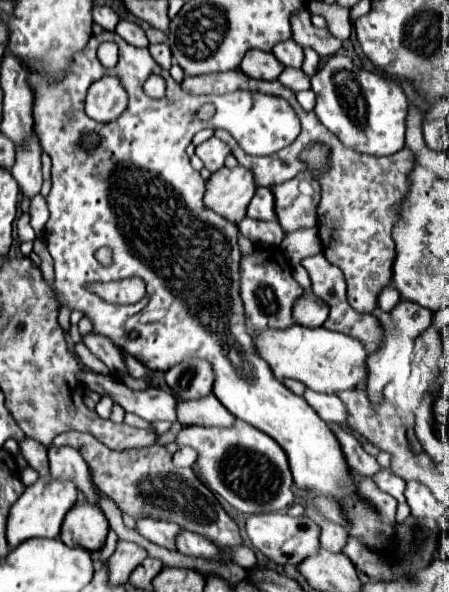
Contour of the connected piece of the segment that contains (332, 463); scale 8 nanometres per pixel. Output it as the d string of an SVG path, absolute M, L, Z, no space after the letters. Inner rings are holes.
M104 32L104 34L100 34L100 36L92 36L90 42L86 44L86 48L84 48L82 52L76 54L74 64L72 64L72 68L70 68L70 72L68 72L68 76L66 76L64 80L60 80L60 82L48 82L48 80L44 80L40 74L30 72L30 84L34 86L34 96L36 96L36 102L34 102L34 130L40 134L40 144L42 144L42 148L44 148L44 150L50 154L50 158L52 158L52 190L50 190L50 194L48 194L50 220L48 220L48 224L46 224L46 248L48 248L52 260L54 260L54 274L56 274L56 276L54 276L54 284L52 284L52 288L54 288L54 292L56 292L56 298L58 298L60 306L66 304L66 306L70 306L70 310L82 310L82 312L92 320L94 332L108 336L118 348L122 348L122 350L126 350L128 354L132 354L134 358L138 358L148 370L166 372L170 366L182 362L182 358L188 358L188 356L206 358L206 360L214 366L214 374L216 374L214 394L216 394L216 398L218 398L218 400L220 400L220 402L222 402L222 404L224 404L224 406L226 406L236 418L240 418L240 420L244 420L244 422L256 426L258 430L270 434L270 436L282 446L282 450L284 450L286 456L288 456L290 470L292 470L292 476L294 476L296 486L298 486L300 490L312 490L312 492L320 492L320 494L324 494L324 496L336 498L338 504L342 506L342 512L346 514L346 520L350 522L350 534L352 534L354 538L358 538L366 548L378 552L380 556L384 556L386 552L392 552L392 550L394 550L392 544L394 544L394 532L396 532L396 528L394 528L394 524L386 524L386 522L380 518L380 514L374 510L374 506L370 506L370 502L368 502L366 498L360 498L360 496L358 496L358 486L356 486L356 480L354 480L354 476L352 476L352 468L346 464L346 458L344 458L344 452L342 452L342 448L340 448L340 442L338 442L338 438L334 436L334 432L330 430L330 426L328 426L328 424L326 424L326 422L324 422L324 420L322 420L322 418L320 418L320 416L318 416L318 414L316 414L316 412L304 402L302 396L296 396L296 394L290 392L282 382L278 382L276 376L272 374L272 370L266 366L266 362L264 362L262 358L258 358L258 354L254 352L252 338L250 338L250 334L246 332L246 324L244 324L244 306L242 306L242 300L240 300L240 274L238 274L240 248L238 248L238 242L236 242L236 238L238 238L238 226L232 224L232 222L226 222L222 216L214 214L212 210L206 210L206 206L204 206L204 202L202 202L202 198L204 198L204 180L202 180L200 174L190 166L190 160L188 160L188 156L186 156L186 146L192 142L194 134L200 132L200 130L204 130L204 128L214 128L214 130L216 130L216 128L224 128L224 130L228 130L228 132L238 140L238 144L242 144L242 150L244 150L246 154L250 154L250 156L274 154L274 152L286 148L288 144L292 144L292 142L296 140L296 136L300 134L300 120L298 120L294 108L292 108L284 98L280 98L280 96L270 96L270 94L250 92L250 90L236 90L236 92L222 94L222 96L192 96L192 94L186 94L186 92L180 88L180 84L176 84L176 82L172 80L172 76L170 76L166 70L162 70L162 68L154 62L154 58L150 58L148 48L134 48L134 46L126 44L122 38L118 38L116 32ZM106 40L116 42L118 48L120 48L120 60L118 60L118 66L116 66L116 68L110 68L110 70L104 68L104 66L100 64L98 56L96 56L98 46L100 46L102 42L106 42ZM106 74L110 74L110 76L122 80L122 86L124 86L126 92L128 92L128 108L126 108L116 120L106 122L106 124L100 124L100 122L94 122L92 118L86 116L86 112L84 112L84 100L86 100L86 90L88 90L88 86L90 86L96 78L102 78L102 76L106 76ZM150 74L158 74L158 76L162 76L162 78L166 80L166 94L164 94L164 98L150 98L150 96L144 94L142 86L144 86L144 82L148 80ZM206 102L212 102L212 104L216 106L216 116L214 116L212 120L208 120L208 122L204 122L204 120L198 118L198 110L200 110L202 104L206 104ZM86 132L98 132L100 138L102 138L102 142L100 142L94 150L90 150L90 152L78 148L78 140L80 140L82 134L86 134ZM102 246L110 246L112 252L114 252L114 262L112 262L110 266L102 266L102 264L94 258L94 252L96 252L98 248L102 248ZM132 276L142 278L144 284L146 284L146 296L144 296L140 302L136 302L136 304L128 304L128 306L108 304L108 302L100 300L98 296L94 296L92 292L88 292L88 290L84 288L84 284L88 284L88 282L112 282L112 280L122 280L122 278L132 278Z

